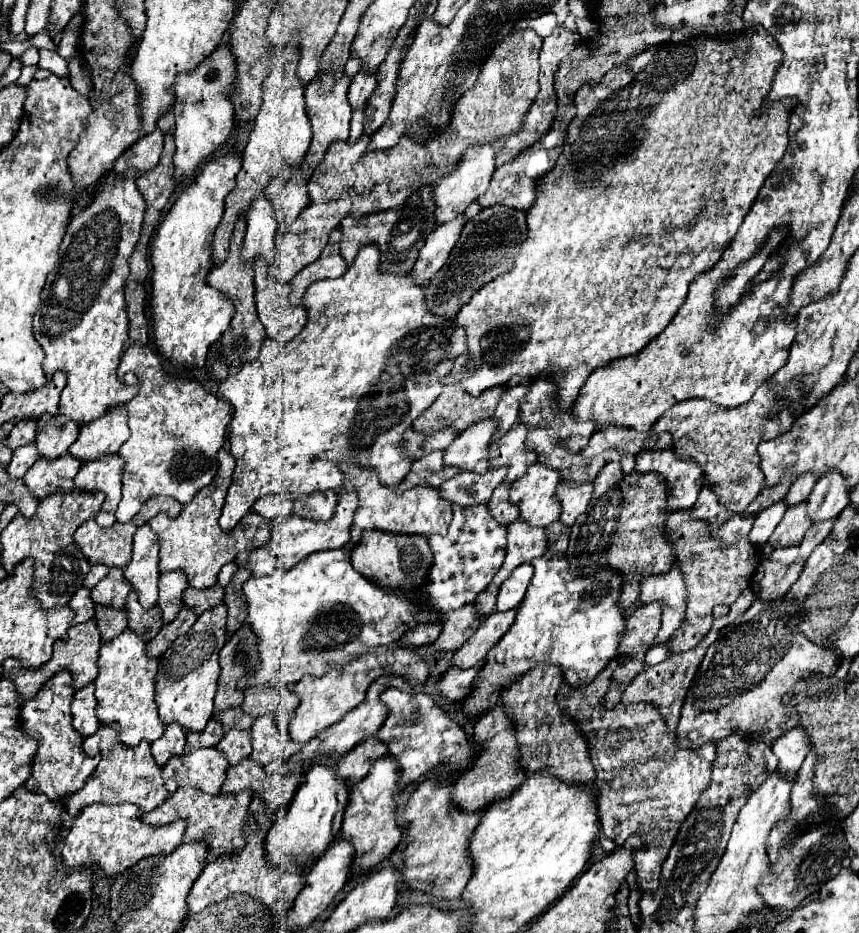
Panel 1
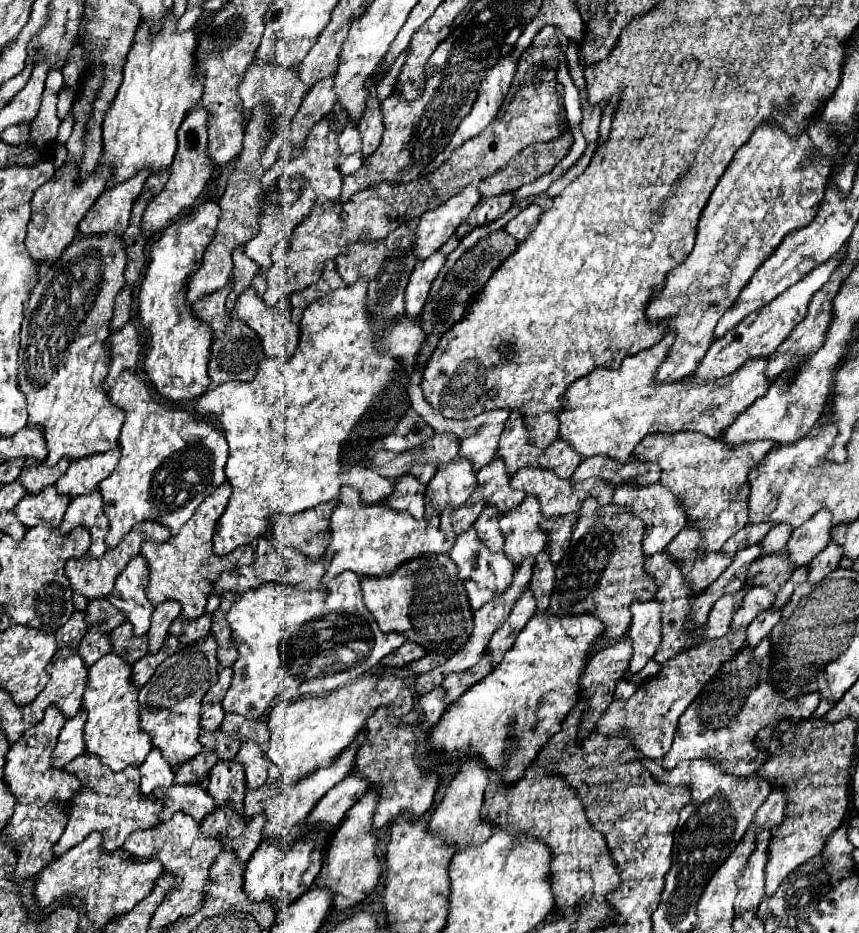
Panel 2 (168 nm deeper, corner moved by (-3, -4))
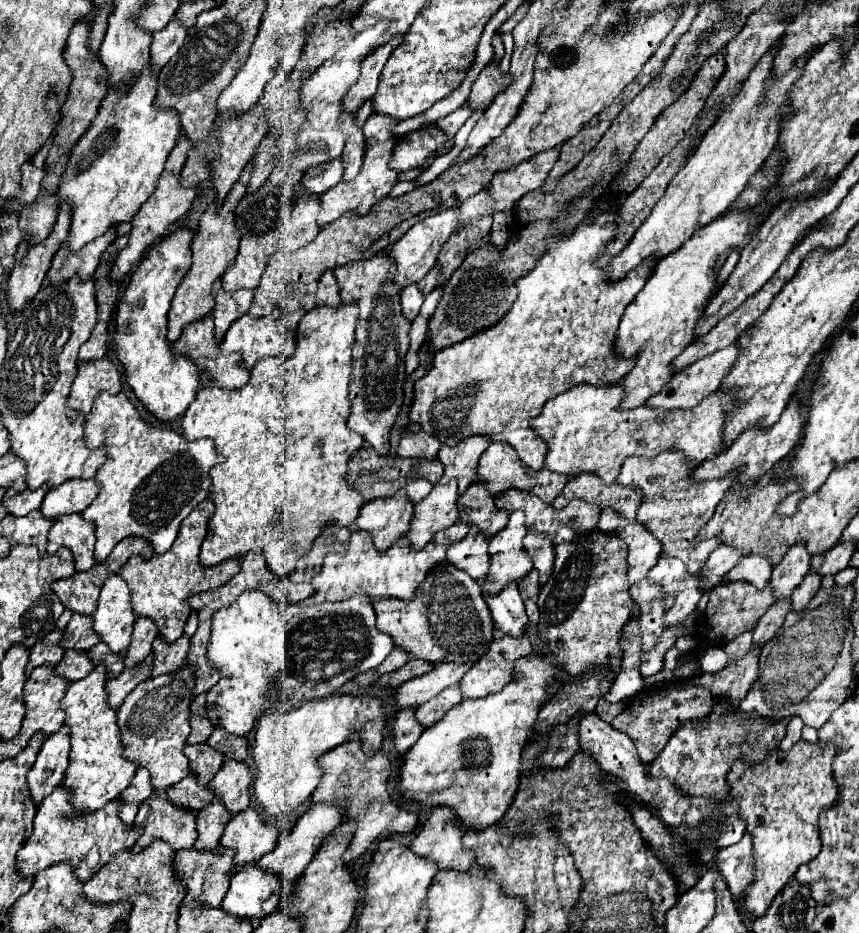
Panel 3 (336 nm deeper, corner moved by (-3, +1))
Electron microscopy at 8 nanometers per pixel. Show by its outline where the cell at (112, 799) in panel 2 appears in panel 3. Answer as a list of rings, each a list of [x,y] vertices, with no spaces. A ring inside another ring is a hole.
[[[58,784],[46,800],[42,800],[38,814],[34,818],[34,832],[22,846],[22,850],[16,854],[18,860],[18,870],[24,876],[34,876],[38,870],[48,868],[50,864],[58,862],[70,862],[76,870],[76,874],[82,880],[88,880],[98,872],[100,866],[108,864],[112,860],[112,854],[116,854],[122,848],[132,848],[134,842],[138,840],[138,828],[134,824],[122,824],[118,812],[122,808],[122,798],[114,798],[110,804],[100,808],[98,812],[74,812],[70,808],[70,790],[66,790],[64,784]],[[98,852],[98,864],[90,868],[88,864],[88,854]]]

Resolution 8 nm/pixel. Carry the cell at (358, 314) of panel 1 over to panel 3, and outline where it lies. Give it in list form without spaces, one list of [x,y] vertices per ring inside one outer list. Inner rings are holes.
[[[354,300],[342,302],[336,308],[318,306],[308,310],[296,328],[296,352],[288,360],[280,366],[278,356],[260,360],[252,368],[248,384],[238,390],[200,388],[196,400],[184,412],[182,434],[188,440],[212,438],[218,454],[226,458],[210,470],[214,484],[210,498],[216,504],[216,512],[208,522],[208,534],[202,542],[202,566],[214,566],[226,558],[244,556],[252,548],[260,546],[268,568],[278,574],[278,578],[288,578],[296,568],[298,554],[286,552],[308,550],[328,520],[336,520],[346,528],[354,526],[354,520],[364,504],[362,494],[346,482],[348,460],[352,458],[352,434],[346,428],[346,420],[350,414],[348,386],[352,372],[356,312],[358,308]],[[278,540],[286,544],[286,550],[278,550]]]

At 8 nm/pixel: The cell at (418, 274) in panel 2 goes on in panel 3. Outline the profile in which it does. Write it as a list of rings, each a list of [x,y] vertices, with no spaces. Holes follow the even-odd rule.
[[[418,284],[406,286],[406,288],[402,290],[400,302],[402,302],[402,314],[404,314],[408,320],[414,320],[414,318],[418,316],[418,312],[420,312],[422,302],[424,302],[424,294],[420,292]]]

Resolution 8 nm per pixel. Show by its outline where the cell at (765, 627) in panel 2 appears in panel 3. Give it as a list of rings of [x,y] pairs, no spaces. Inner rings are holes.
[[[752,644],[742,658],[728,662],[726,668],[722,668],[720,672],[716,674],[702,672],[692,682],[710,688],[714,696],[730,696],[732,704],[738,706],[742,696],[746,696],[746,692],[758,678],[758,656],[760,656],[760,644]]]

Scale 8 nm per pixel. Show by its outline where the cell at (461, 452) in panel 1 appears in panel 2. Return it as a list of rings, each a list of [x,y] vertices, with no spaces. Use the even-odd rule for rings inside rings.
[[[454,459],[450,463],[446,463],[444,467],[440,467],[438,473],[434,475],[434,479],[426,487],[426,513],[424,513],[424,519],[430,519],[434,513],[442,513],[446,507],[456,509],[456,507],[466,505],[468,497],[474,493],[474,485],[478,485],[478,483],[476,483],[476,475],[472,471],[470,461]]]

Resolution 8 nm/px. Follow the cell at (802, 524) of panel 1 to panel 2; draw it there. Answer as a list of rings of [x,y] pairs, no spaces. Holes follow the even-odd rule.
[[[786,549],[774,553],[774,557],[764,557],[762,561],[754,561],[750,571],[746,573],[746,585],[768,587],[772,593],[778,593],[780,587],[790,579],[792,569],[786,559]]]

